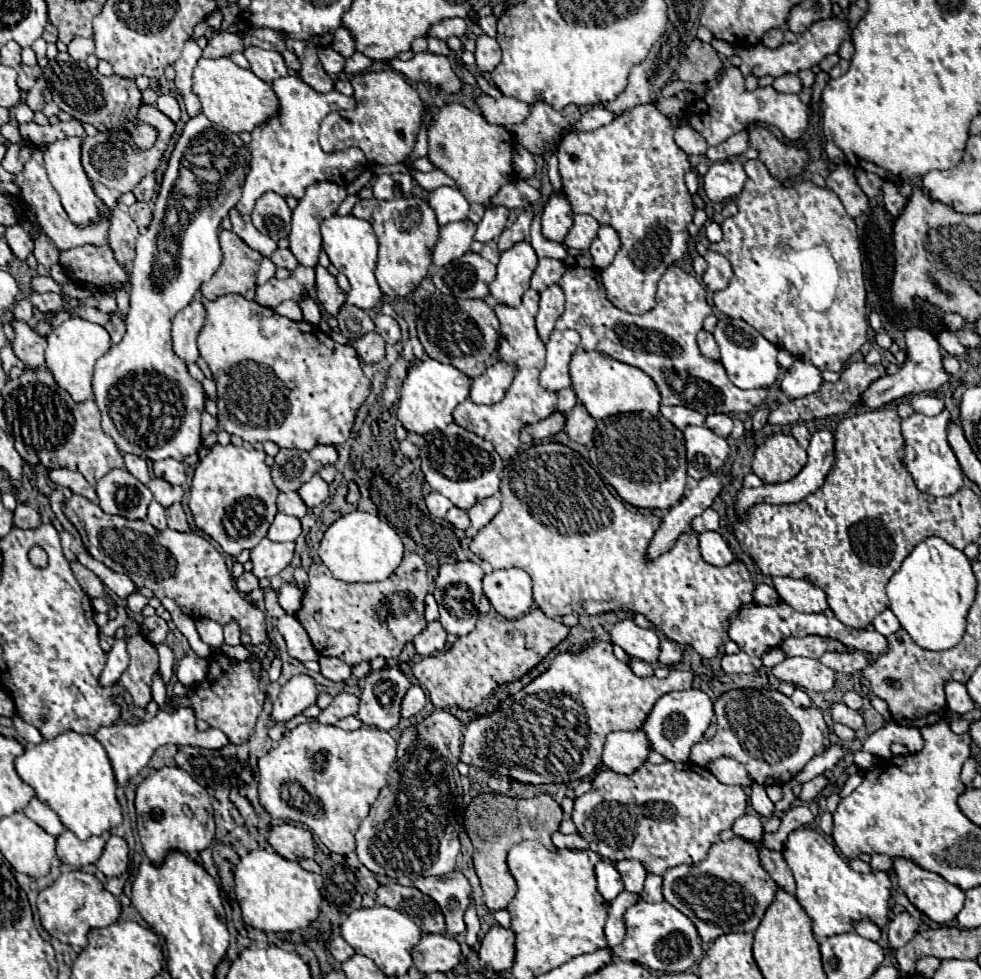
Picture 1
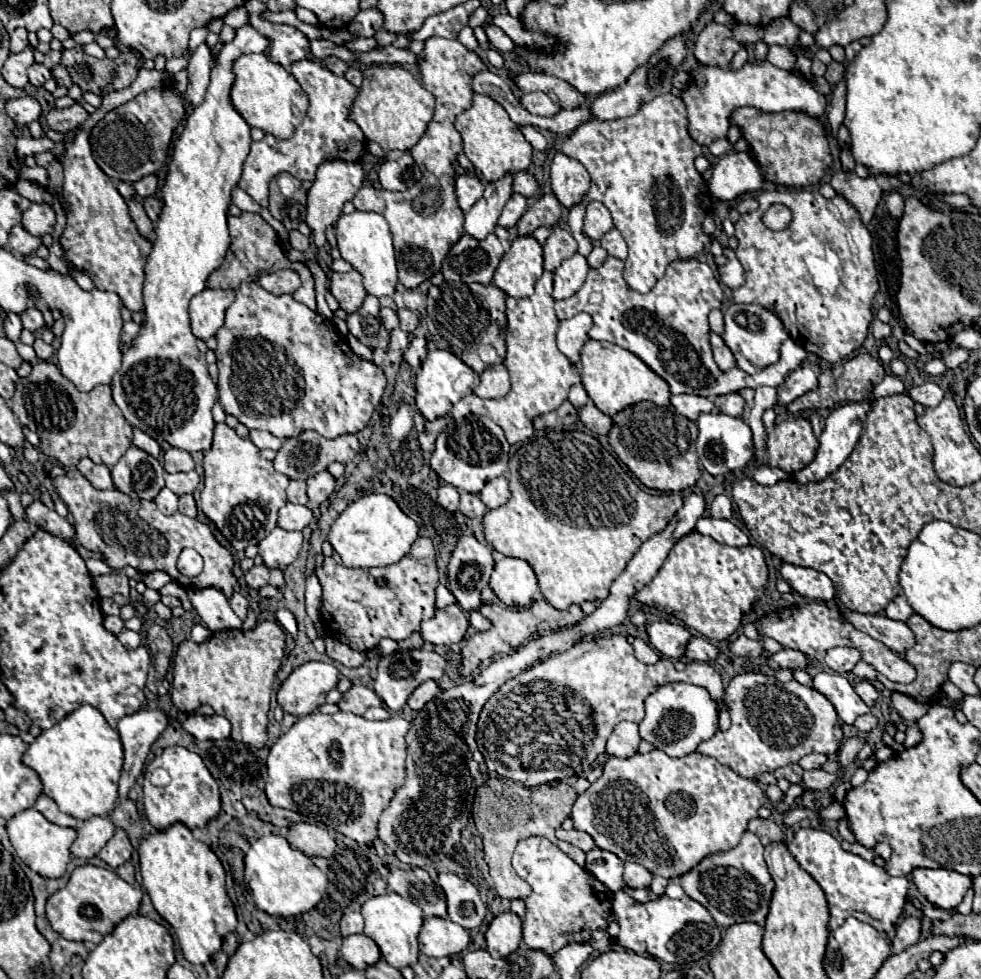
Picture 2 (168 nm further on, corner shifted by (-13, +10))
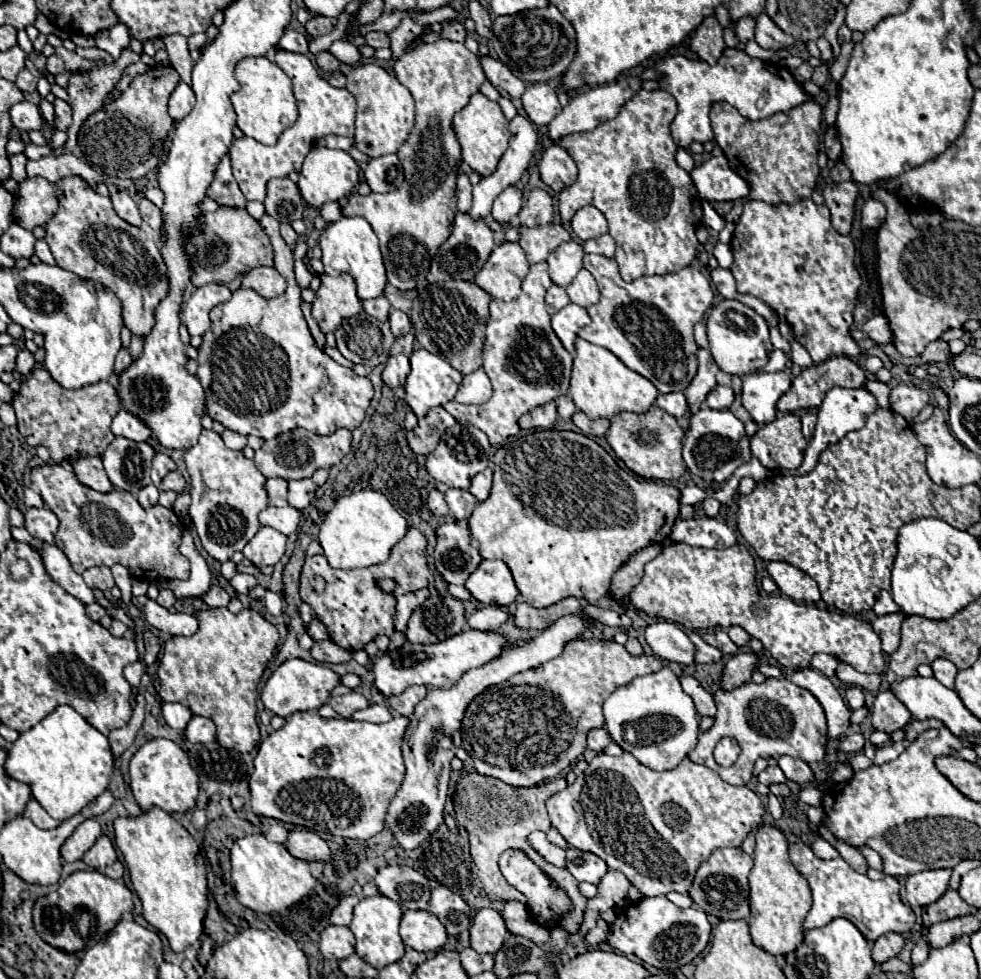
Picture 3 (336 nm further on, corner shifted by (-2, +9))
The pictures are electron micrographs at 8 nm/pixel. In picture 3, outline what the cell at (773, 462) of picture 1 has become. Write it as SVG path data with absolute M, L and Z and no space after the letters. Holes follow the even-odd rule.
M784 413L784 415L776 417L772 423L762 425L758 429L758 433L750 439L752 455L758 457L766 469L796 469L804 459L806 445L808 445L808 441L802 435L800 419L792 413Z

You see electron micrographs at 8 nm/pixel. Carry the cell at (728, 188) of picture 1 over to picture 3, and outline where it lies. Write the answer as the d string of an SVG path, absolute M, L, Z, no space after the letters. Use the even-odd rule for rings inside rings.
M724 155L712 157L690 173L700 197L704 201L734 201L748 197L748 183L736 175Z

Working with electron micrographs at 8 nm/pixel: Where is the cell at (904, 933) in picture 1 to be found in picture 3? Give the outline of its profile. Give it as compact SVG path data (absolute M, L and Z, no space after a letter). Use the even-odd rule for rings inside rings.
M886 933L882 935L874 947L872 947L872 959L876 963L884 963L892 957L896 957L904 947L904 937L900 933Z

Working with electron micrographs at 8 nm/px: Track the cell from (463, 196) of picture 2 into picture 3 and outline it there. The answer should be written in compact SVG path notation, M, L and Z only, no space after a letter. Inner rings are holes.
M458 173L458 187L456 187L456 207L460 213L466 213L472 205L472 185L464 173Z

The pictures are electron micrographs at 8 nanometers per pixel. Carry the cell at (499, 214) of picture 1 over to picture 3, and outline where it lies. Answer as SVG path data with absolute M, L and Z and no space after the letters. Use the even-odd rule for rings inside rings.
M508 187L504 189L504 193L500 193L500 197L496 197L492 205L492 217L500 225L506 225L514 221L520 207L522 207L522 191L518 187Z

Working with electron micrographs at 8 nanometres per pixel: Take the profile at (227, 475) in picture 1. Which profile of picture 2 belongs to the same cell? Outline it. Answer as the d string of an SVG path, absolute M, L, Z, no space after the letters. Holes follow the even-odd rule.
M215 424L213 446L203 456L203 484L205 486L201 490L201 510L219 528L219 532L225 536L225 540L229 540L229 544L237 552L243 552L251 544L259 544L277 526L277 510L283 504L287 504L285 490L289 478L275 472L273 464L259 456L259 448L255 448L251 440L239 438L235 430L229 428L227 424Z

